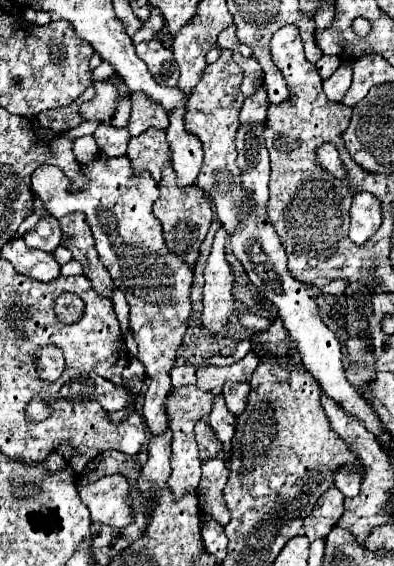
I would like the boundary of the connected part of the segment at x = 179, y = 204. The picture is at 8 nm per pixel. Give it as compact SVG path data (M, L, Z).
M167 166L163 172L163 178L159 182L159 192L161 192L159 198L153 204L153 214L163 224L165 244L167 244L167 248L171 248L171 252L177 258L181 258L185 264L189 264L189 268L195 268L195 262L199 258L199 246L205 240L205 234L213 220L211 204L207 202L207 196L203 196L203 192L199 192L199 188L195 188L195 186L179 190L177 178L175 178L175 172L171 166Z

